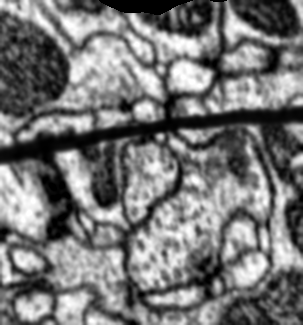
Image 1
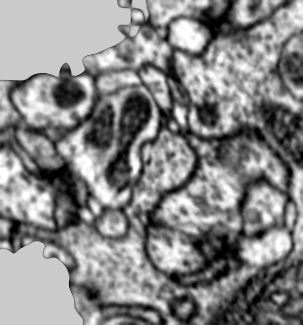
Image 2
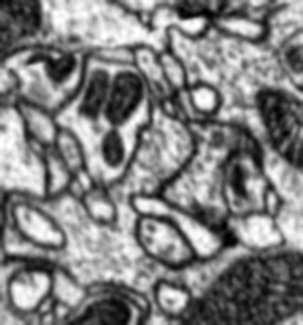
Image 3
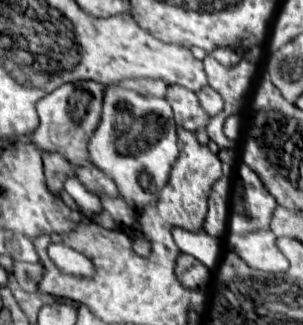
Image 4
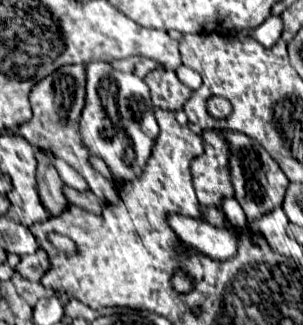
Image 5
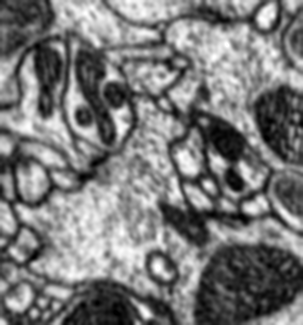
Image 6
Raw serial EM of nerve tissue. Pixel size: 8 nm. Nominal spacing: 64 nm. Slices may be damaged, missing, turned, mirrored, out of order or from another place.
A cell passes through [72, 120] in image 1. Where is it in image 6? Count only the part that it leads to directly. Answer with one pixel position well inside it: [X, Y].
[43, 77]

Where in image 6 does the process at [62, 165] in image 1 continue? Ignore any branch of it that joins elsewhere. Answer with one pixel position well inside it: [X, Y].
[95, 104]

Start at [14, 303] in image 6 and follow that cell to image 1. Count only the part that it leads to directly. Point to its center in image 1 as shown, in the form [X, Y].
[33, 306]

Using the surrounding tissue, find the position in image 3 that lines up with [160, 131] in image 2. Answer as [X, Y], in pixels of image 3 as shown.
[155, 112]

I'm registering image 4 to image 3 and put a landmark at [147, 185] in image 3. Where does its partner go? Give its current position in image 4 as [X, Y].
[184, 215]

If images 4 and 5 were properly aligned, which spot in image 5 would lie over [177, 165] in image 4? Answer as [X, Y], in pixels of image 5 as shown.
[159, 145]

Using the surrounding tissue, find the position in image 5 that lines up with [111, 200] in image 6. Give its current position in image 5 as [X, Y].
[126, 223]

